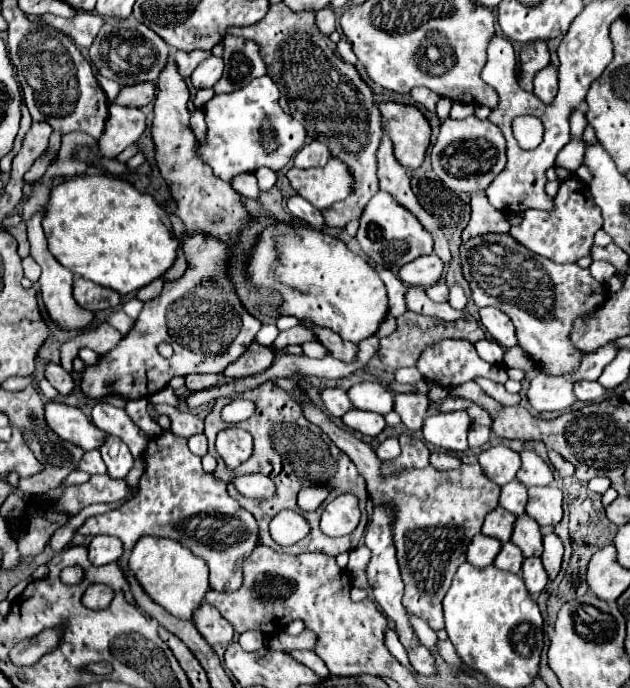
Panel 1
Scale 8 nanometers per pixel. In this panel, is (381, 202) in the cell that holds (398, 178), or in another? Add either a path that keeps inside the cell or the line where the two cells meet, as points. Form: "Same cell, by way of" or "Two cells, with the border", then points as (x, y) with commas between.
Two cells, with the border (379, 190), (387, 191), (394, 199), (398, 200), (398, 203), (401, 203), (414, 214), (414, 217), (420, 221), (424, 229), (433, 237), (433, 252)

